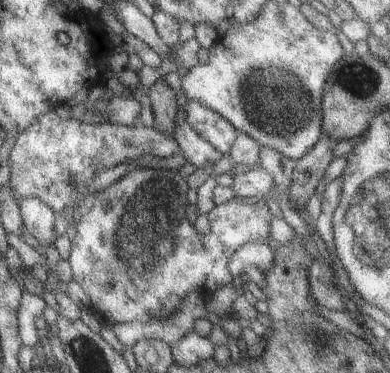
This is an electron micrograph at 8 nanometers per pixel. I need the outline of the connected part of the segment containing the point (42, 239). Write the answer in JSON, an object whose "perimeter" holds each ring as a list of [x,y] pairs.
{"perimeter":[[[24,197],[18,200],[18,209],[23,226],[42,247],[53,243],[56,238],[53,222],[57,215],[48,206],[34,197]]]}

